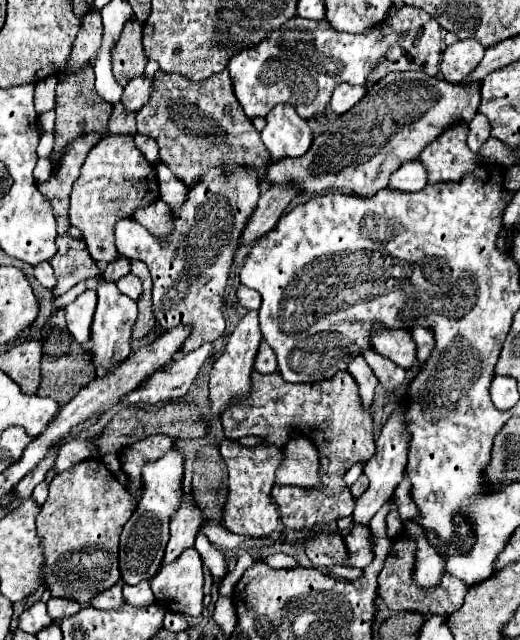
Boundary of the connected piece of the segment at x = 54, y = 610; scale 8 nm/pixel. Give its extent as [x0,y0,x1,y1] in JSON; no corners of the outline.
[48,598,80,622]

